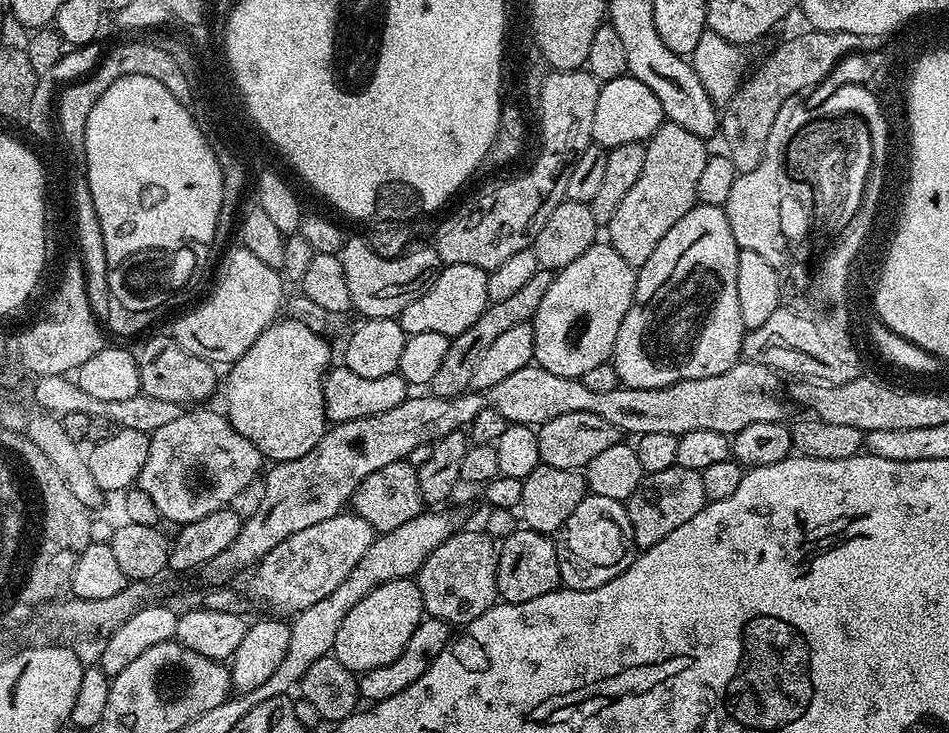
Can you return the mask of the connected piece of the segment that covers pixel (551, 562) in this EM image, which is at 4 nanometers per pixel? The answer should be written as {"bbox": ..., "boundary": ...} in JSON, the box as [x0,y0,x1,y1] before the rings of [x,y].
{"bbox":[496,526,560,604],"boundary":[[[520,526],[499,545],[496,557],[496,595],[503,603],[521,604],[522,602],[530,602],[530,598],[542,598],[542,594],[550,594],[560,587],[558,554],[551,535]]]}

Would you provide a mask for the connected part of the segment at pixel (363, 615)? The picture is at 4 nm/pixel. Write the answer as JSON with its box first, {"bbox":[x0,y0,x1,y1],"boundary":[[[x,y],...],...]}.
{"bbox":[332,579,425,674],"boundary":[[[415,579],[391,580],[379,584],[362,602],[358,602],[342,618],[342,626],[338,626],[338,638],[334,638],[332,652],[351,672],[363,674],[386,666],[402,654],[406,642],[410,642],[410,634],[420,625],[425,615],[424,603],[420,587]]]}

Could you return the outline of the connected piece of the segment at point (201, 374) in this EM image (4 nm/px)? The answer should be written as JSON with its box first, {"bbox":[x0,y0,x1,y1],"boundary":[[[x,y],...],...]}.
{"bbox":[136,334,217,406],"boundary":[[[171,334],[150,337],[138,351],[136,361],[141,393],[150,398],[162,398],[162,402],[174,402],[181,406],[200,406],[215,388],[217,391],[217,365],[206,358],[198,358],[198,354],[190,354],[190,350],[183,348]]]}

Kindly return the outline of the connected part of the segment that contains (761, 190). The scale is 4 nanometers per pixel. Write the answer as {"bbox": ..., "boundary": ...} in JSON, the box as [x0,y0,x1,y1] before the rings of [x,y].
{"bbox":[724,98,796,269],"boundary":[[[786,98],[788,104],[782,102],[782,110],[778,110],[778,118],[774,118],[774,127],[766,138],[766,150],[762,154],[762,162],[754,166],[754,170],[737,175],[734,187],[730,189],[730,198],[724,203],[724,213],[730,222],[730,234],[734,234],[734,242],[742,250],[754,250],[770,266],[776,269],[789,263],[788,247],[790,241],[784,236],[781,227],[781,216],[777,215],[777,201],[780,201],[780,149],[784,144],[784,136],[788,136],[788,120],[792,120],[792,108],[796,108],[796,100]]]}

